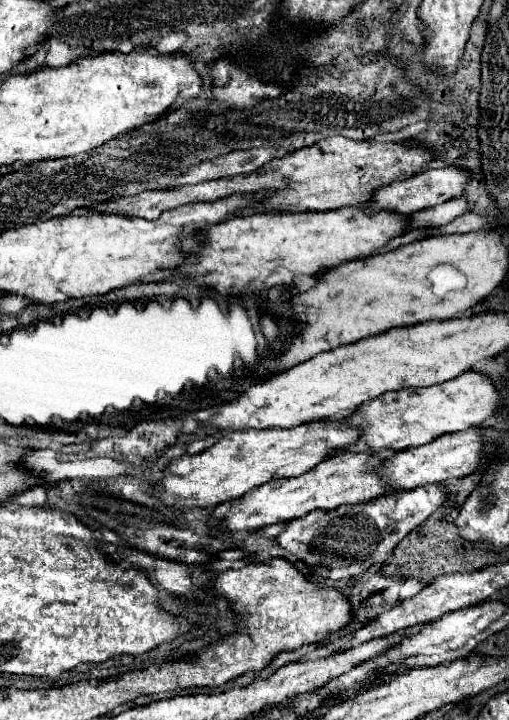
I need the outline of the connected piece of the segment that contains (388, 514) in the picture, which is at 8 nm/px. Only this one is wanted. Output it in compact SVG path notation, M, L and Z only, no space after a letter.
M422 485L404 493L378 495L356 505L342 505L332 511L312 511L302 519L286 523L276 543L312 569L316 579L350 579L366 573L372 565L386 563L392 549L424 519L428 519L444 501L448 489L440 485Z

